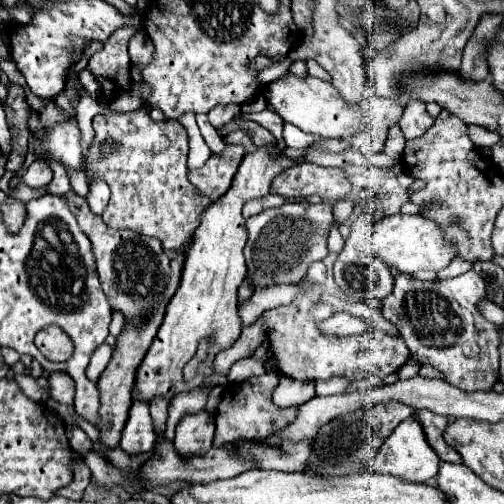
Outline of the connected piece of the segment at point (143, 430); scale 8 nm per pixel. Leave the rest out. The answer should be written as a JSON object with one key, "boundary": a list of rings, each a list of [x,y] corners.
{"boundary":[[[132,401],[128,421],[122,429],[120,447],[128,453],[144,453],[152,449],[154,437],[156,435],[150,419],[150,405],[144,405],[144,401]]]}

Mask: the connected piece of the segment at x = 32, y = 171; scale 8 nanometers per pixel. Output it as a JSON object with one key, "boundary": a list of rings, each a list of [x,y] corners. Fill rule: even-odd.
{"boundary":[[[34,161],[34,163],[28,167],[28,171],[24,173],[22,181],[24,181],[28,187],[44,187],[44,185],[50,183],[52,178],[52,169],[50,169],[46,163]]]}

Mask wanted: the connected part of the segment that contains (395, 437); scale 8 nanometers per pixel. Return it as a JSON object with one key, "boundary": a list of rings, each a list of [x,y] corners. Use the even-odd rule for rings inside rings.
{"boundary":[[[410,417],[408,421],[402,421],[392,431],[388,441],[384,441],[384,445],[380,447],[378,455],[372,461],[368,461],[368,467],[370,467],[370,471],[382,473],[382,475],[392,475],[392,477],[408,481],[408,483],[424,483],[424,481],[436,477],[438,463],[440,463],[440,459],[426,443],[426,437],[424,437],[420,423],[414,417]]]}

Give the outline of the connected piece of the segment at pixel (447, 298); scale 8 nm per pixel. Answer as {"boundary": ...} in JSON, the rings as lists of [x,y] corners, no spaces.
{"boundary":[[[468,271],[460,277],[446,281],[420,281],[410,275],[398,275],[394,279],[394,291],[386,299],[382,299],[382,315],[396,325],[412,357],[420,365],[430,365],[438,369],[444,381],[448,381],[450,385],[462,391],[492,391],[494,383],[500,379],[498,353],[496,353],[500,337],[498,337],[498,327],[486,321],[476,311],[476,301],[484,297],[486,297],[486,281],[474,271]]]}

